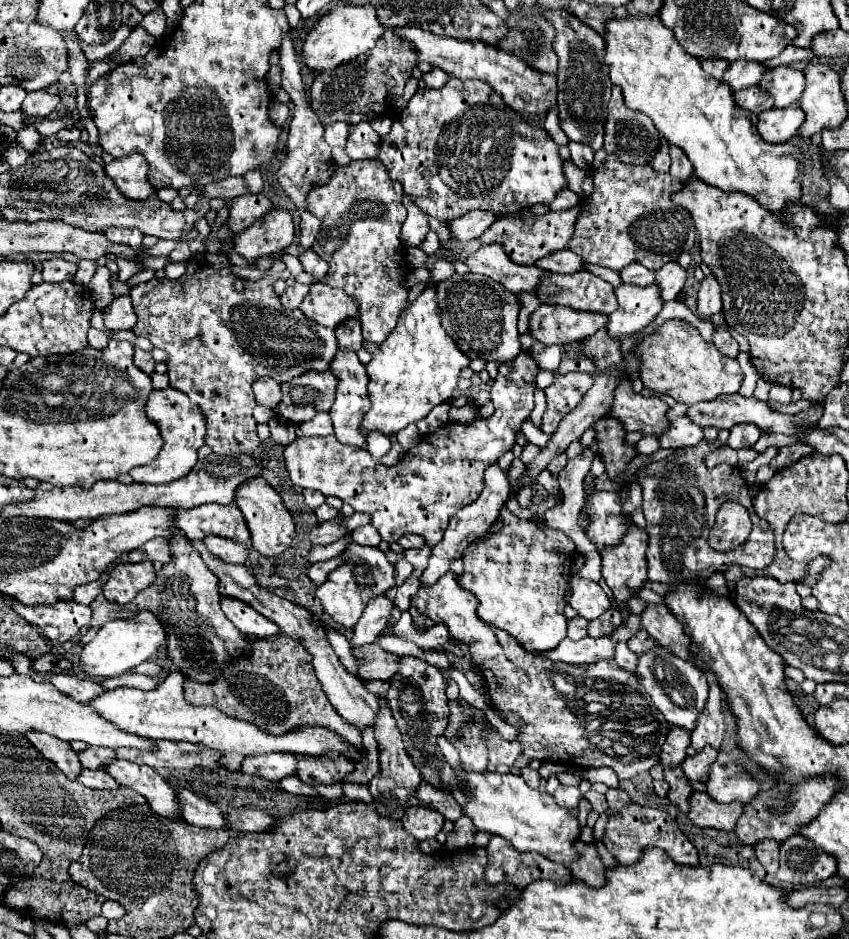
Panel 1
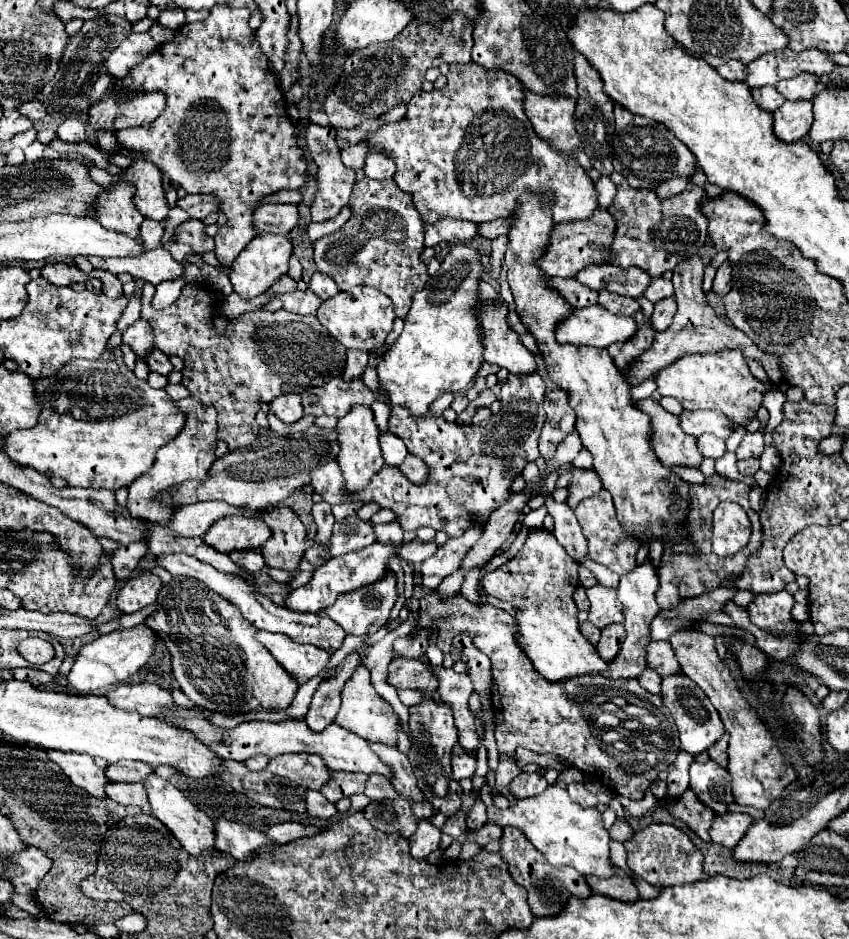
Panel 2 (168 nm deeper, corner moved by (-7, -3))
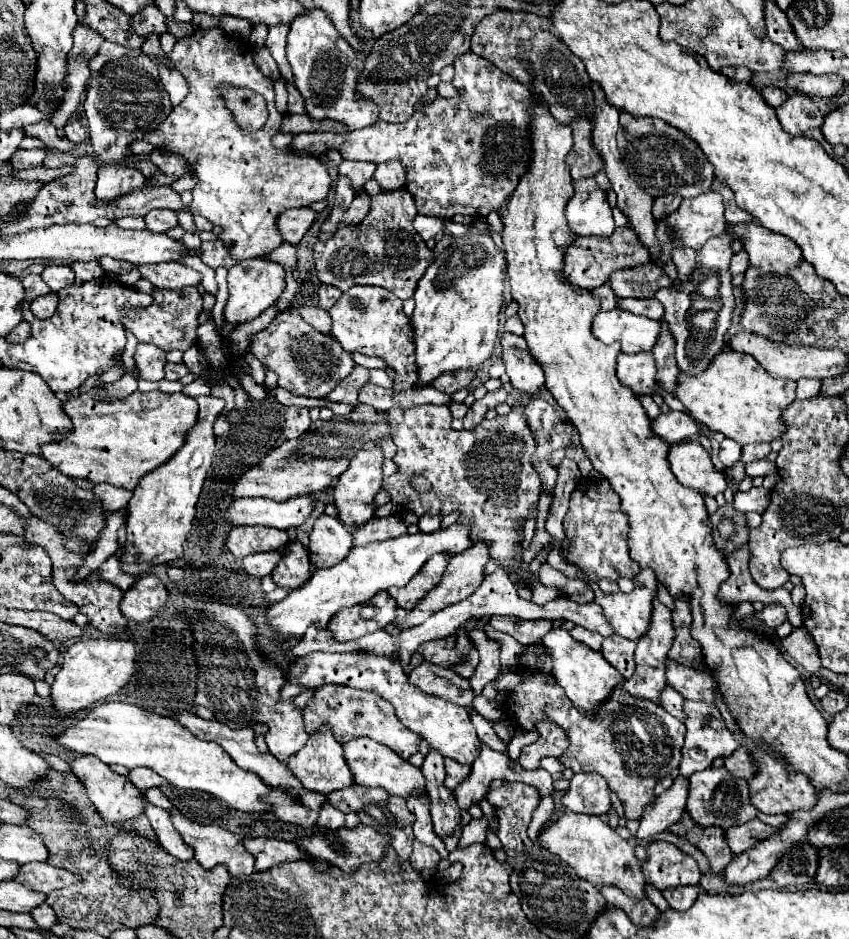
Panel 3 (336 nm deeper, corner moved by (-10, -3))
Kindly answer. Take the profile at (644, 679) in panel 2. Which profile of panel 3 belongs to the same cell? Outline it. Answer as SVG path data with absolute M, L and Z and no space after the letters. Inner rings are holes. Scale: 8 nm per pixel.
M667 684L667 690L663 690L663 698L661 698L661 706L673 714L675 718L685 718L683 716L683 698L679 698L679 692Z

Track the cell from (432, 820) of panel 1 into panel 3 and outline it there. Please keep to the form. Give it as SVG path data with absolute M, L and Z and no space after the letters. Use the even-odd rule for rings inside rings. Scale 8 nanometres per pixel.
M415 840L413 842L413 854L409 860L411 860L415 870L427 870L427 868L435 868L441 858L433 846L427 846L427 844Z

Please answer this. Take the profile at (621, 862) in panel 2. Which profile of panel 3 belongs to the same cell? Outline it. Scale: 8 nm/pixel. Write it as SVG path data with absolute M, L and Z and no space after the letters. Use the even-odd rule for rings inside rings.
M651 884L645 888L645 894L647 894L647 898L649 898L649 900L651 900L651 902L661 910L661 912L663 912L663 910L667 910L667 906L669 906L669 904L667 904L667 900L665 900L665 898L663 898L663 894L661 894L659 890L655 890Z

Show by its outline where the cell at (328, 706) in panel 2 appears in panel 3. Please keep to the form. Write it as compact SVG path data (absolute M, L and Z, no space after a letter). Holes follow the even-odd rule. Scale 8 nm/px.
M321 726L319 732L313 734L309 738L309 742L303 746L303 750L295 752L285 764L295 774L295 778L299 778L299 782L303 782L303 786L307 786L307 790L315 790L325 796L331 794L333 790L341 790L341 788L347 788L353 784L353 774L347 768L341 744L335 740L329 726Z

